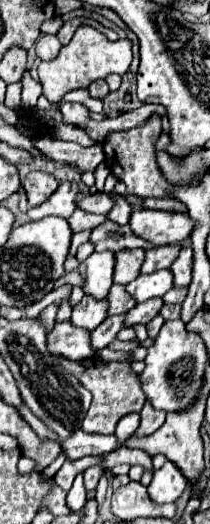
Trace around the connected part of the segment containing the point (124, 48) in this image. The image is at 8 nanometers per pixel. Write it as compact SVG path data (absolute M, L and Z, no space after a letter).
M83 25L81 29L75 31L71 43L61 47L59 57L49 63L41 61L37 71L39 71L39 81L43 85L43 95L49 99L49 103L59 103L65 93L73 89L89 87L93 81L105 79L109 73L123 75L129 69L129 65L131 65L131 41L129 39L119 39L111 43L97 29Z

